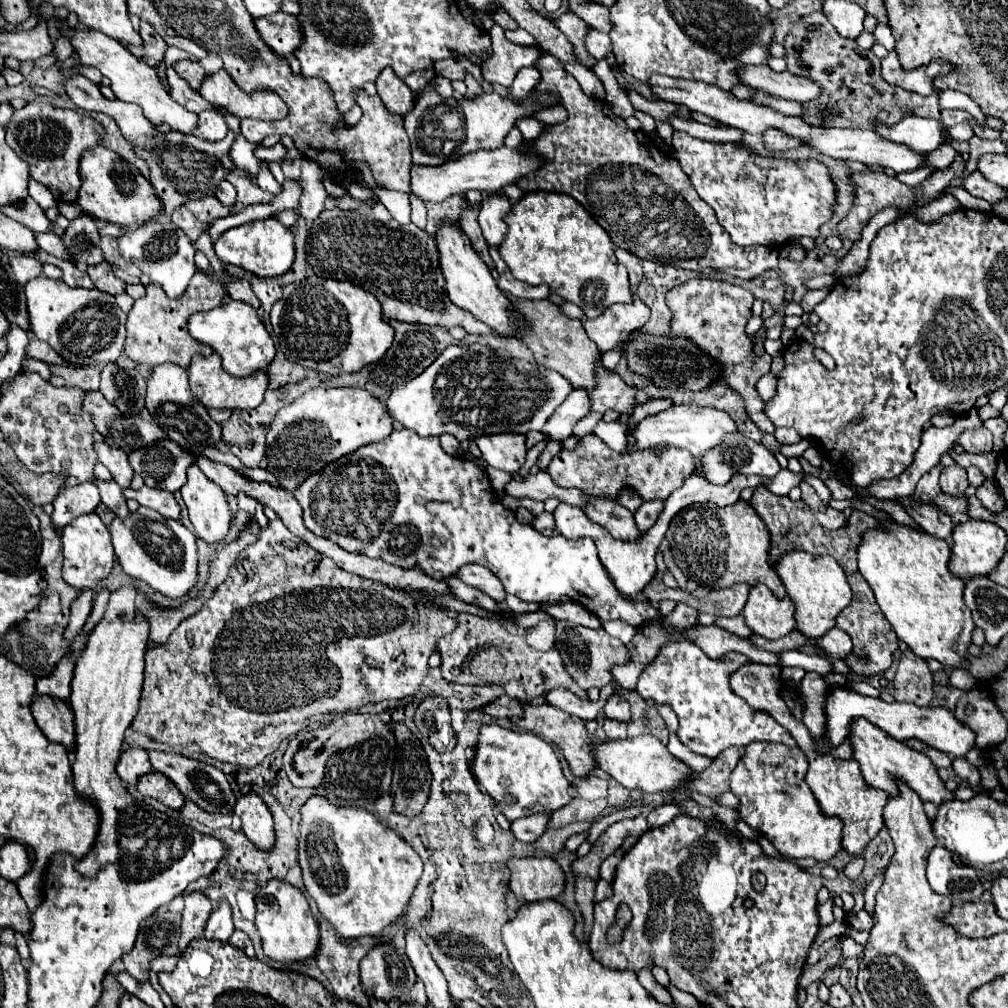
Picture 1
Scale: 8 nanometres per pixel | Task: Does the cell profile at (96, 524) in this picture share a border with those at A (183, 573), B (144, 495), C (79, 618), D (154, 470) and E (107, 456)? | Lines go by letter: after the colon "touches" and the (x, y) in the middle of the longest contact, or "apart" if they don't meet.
A: touches (112, 543)
B: apart
C: touches (87, 587)
D: apart
E: apart

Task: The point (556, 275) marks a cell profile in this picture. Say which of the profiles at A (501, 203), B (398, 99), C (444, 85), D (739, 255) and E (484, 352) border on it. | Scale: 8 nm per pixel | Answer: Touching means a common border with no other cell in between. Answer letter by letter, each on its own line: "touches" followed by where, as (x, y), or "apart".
A: touches (505, 225)
B: apart
C: apart
D: touches (582, 206)
E: apart

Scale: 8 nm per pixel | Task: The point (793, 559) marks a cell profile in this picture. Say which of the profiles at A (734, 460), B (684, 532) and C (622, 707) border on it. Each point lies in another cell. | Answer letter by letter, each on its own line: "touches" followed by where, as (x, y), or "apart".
A: apart
B: touches (780, 579)
C: apart

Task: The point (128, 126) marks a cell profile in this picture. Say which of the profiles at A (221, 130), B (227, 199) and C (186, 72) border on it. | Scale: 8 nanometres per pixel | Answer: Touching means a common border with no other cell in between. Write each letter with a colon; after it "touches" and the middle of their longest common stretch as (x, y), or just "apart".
A: touches (207, 140)
B: touches (218, 184)
C: apart

